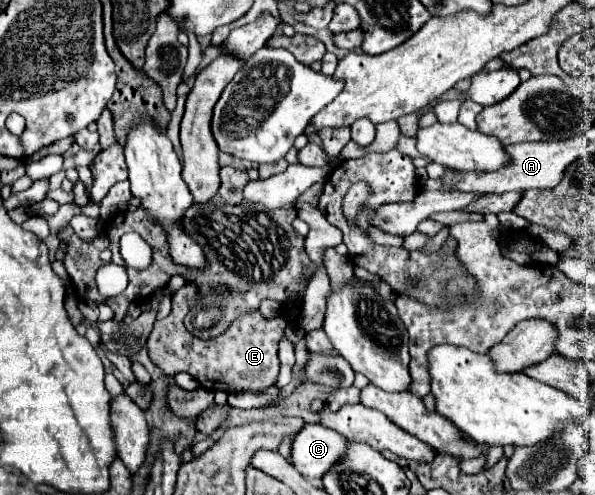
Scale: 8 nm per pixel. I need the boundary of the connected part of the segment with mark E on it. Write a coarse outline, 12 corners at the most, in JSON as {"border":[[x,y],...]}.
{"border":[[186,283],[148,335],[150,361],[204,389],[264,393],[276,385],[284,317],[242,313],[200,339],[184,317]]}

